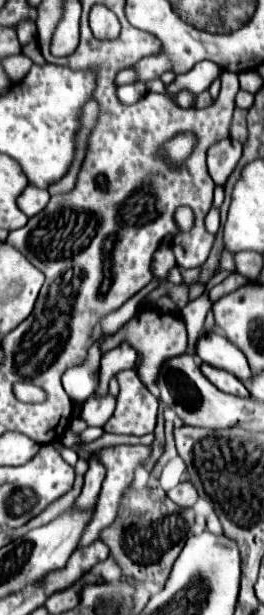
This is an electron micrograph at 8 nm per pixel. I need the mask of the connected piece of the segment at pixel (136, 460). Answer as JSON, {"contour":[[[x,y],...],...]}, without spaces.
{"contour":[[[121,444],[121,446],[109,446],[109,448],[97,450],[95,456],[97,456],[97,460],[105,466],[107,474],[105,474],[105,480],[103,480],[103,488],[101,488],[99,502],[97,502],[97,506],[95,506],[93,518],[91,518],[91,522],[87,524],[85,532],[81,534],[79,548],[85,548],[85,546],[97,542],[97,540],[101,538],[101,532],[103,532],[105,528],[109,528],[109,526],[115,522],[117,512],[119,512],[121,498],[123,498],[125,490],[129,488],[129,484],[131,484],[131,480],[133,480],[133,472],[149,460],[149,456],[151,456],[151,446],[143,446],[143,444],[137,444],[137,446],[125,446],[125,444]]]}

